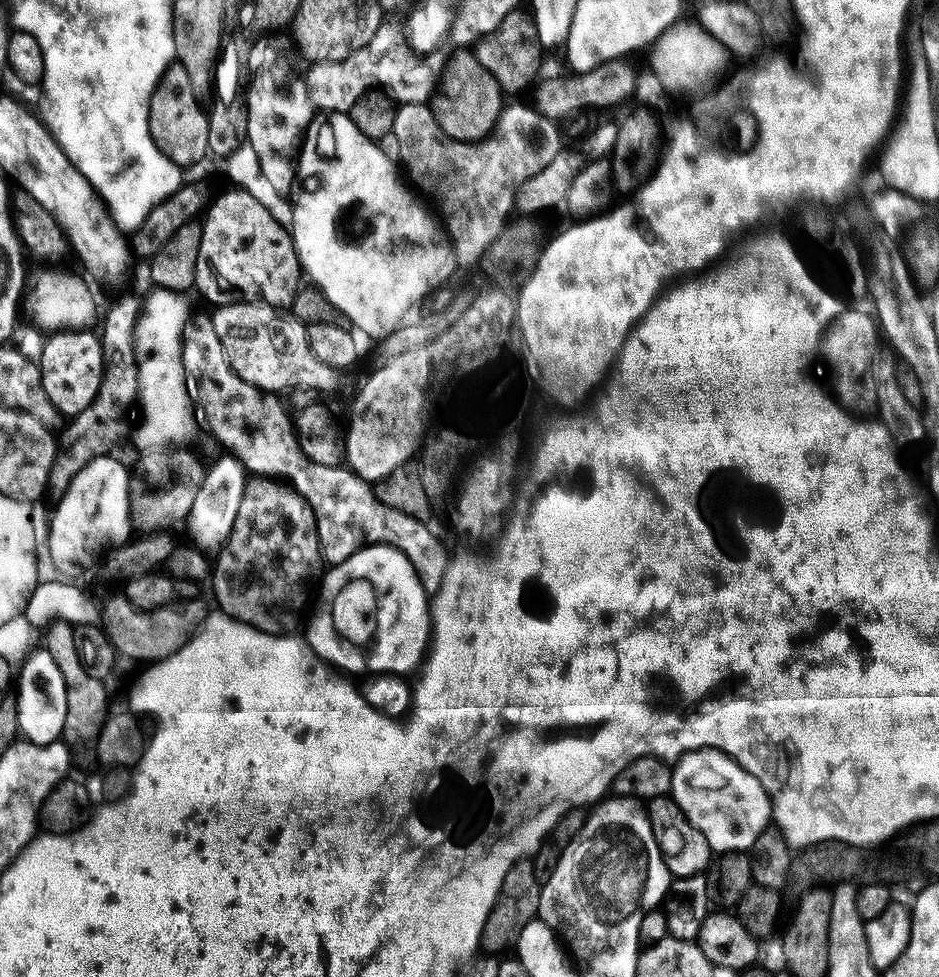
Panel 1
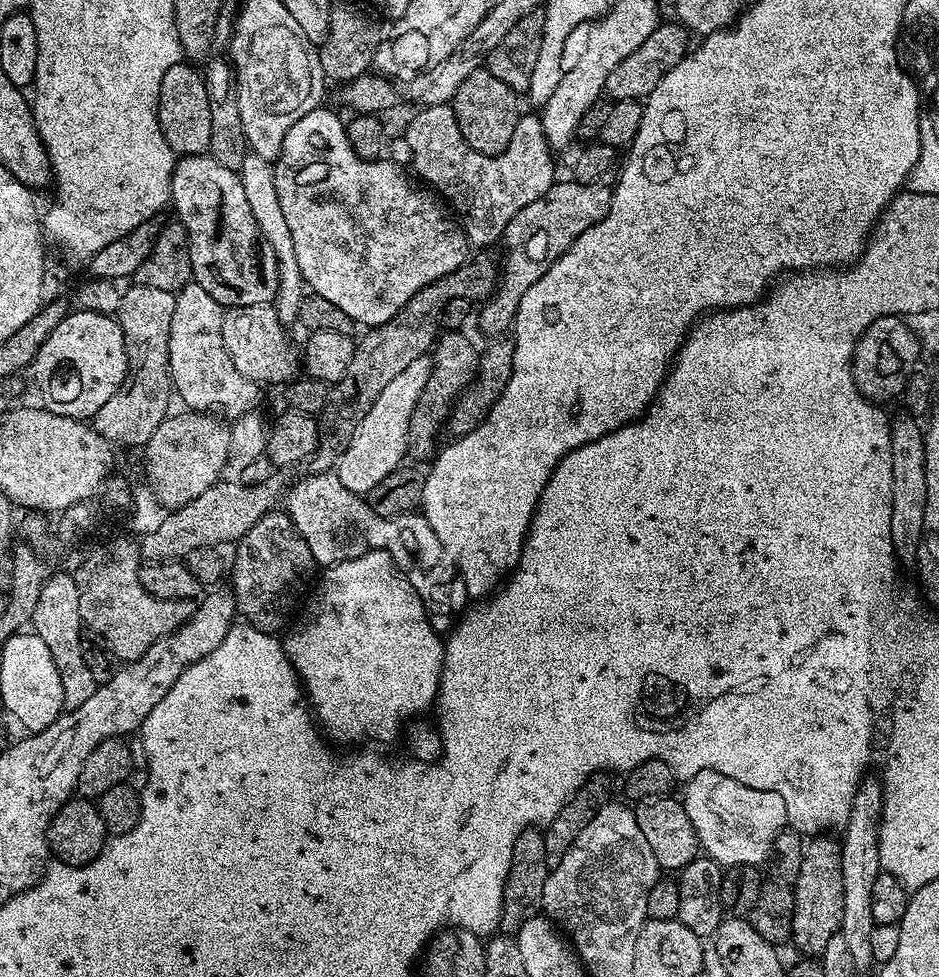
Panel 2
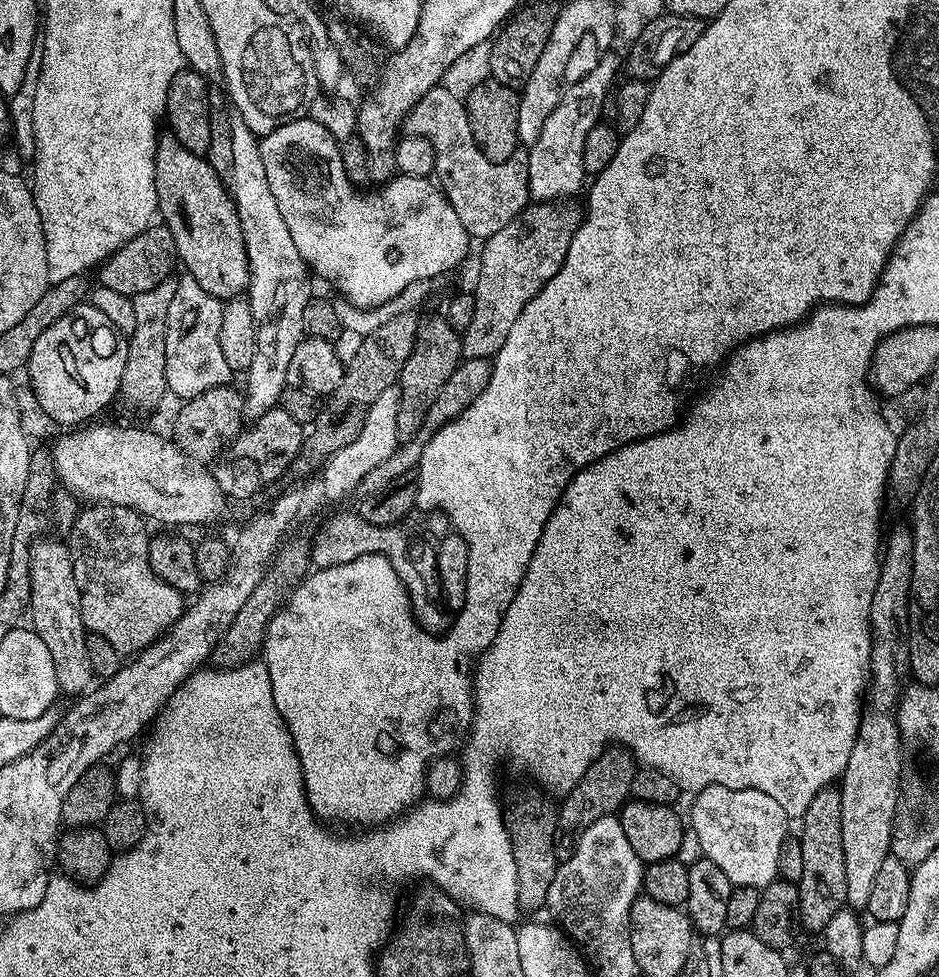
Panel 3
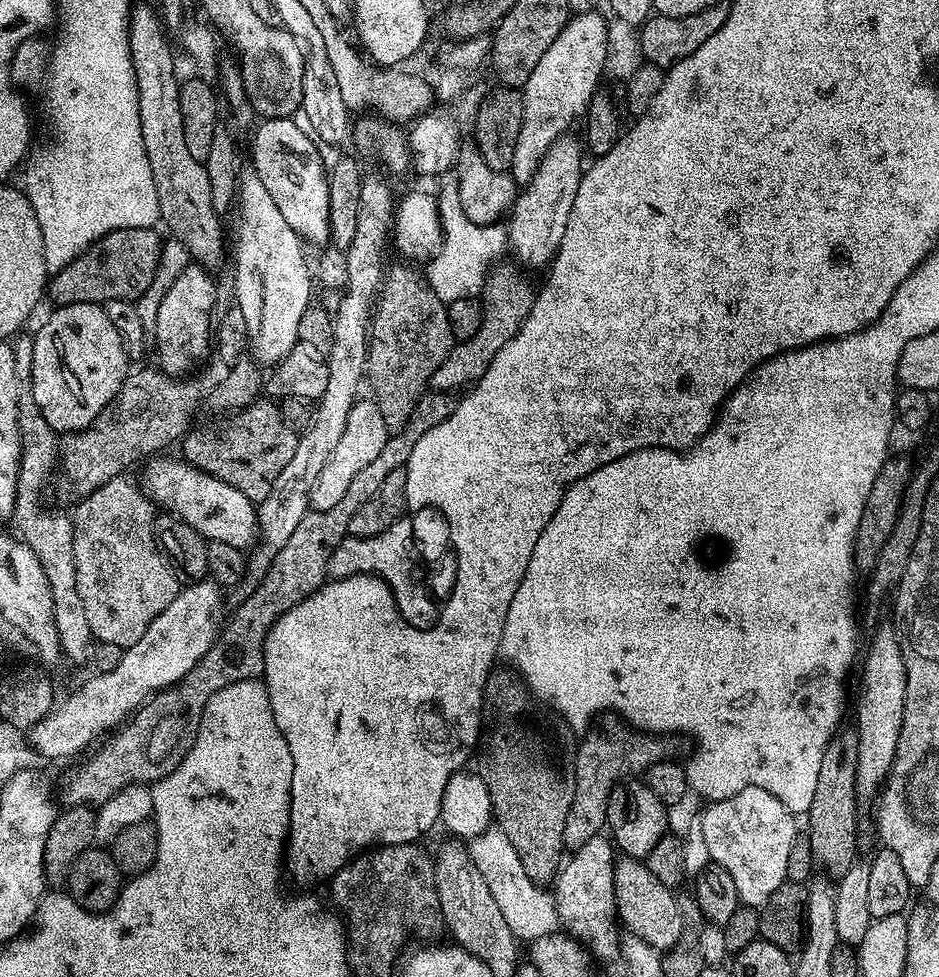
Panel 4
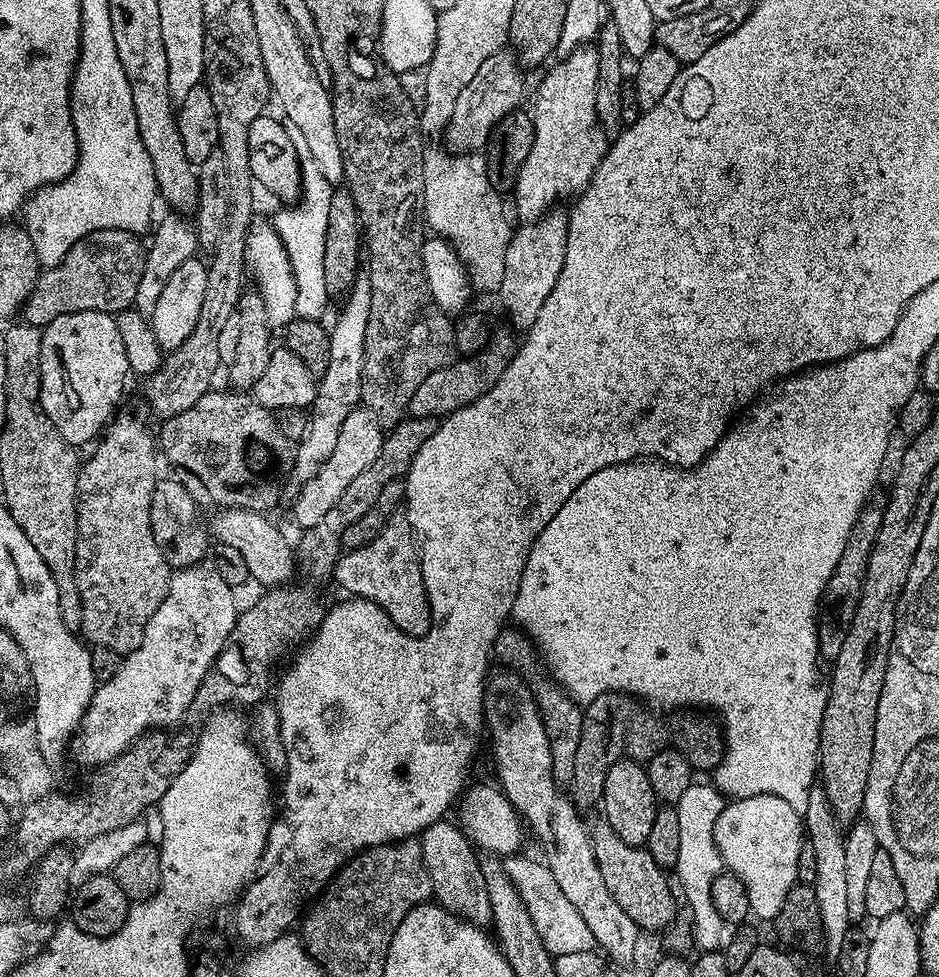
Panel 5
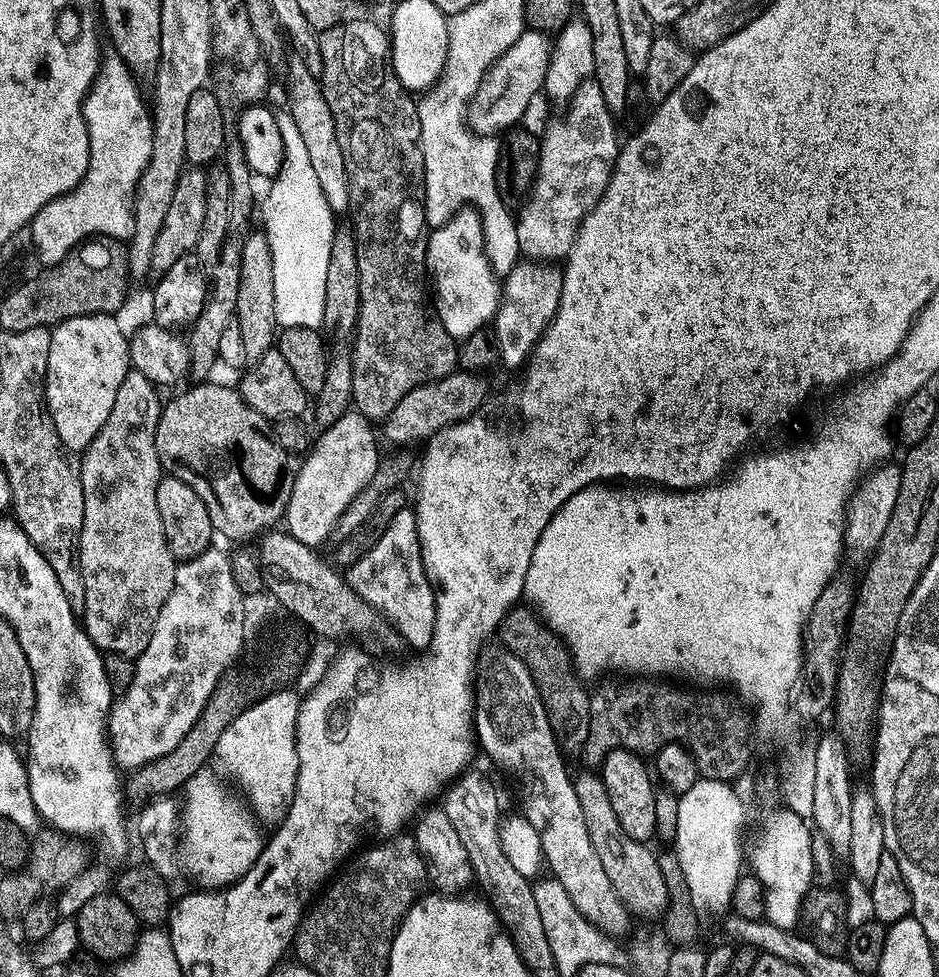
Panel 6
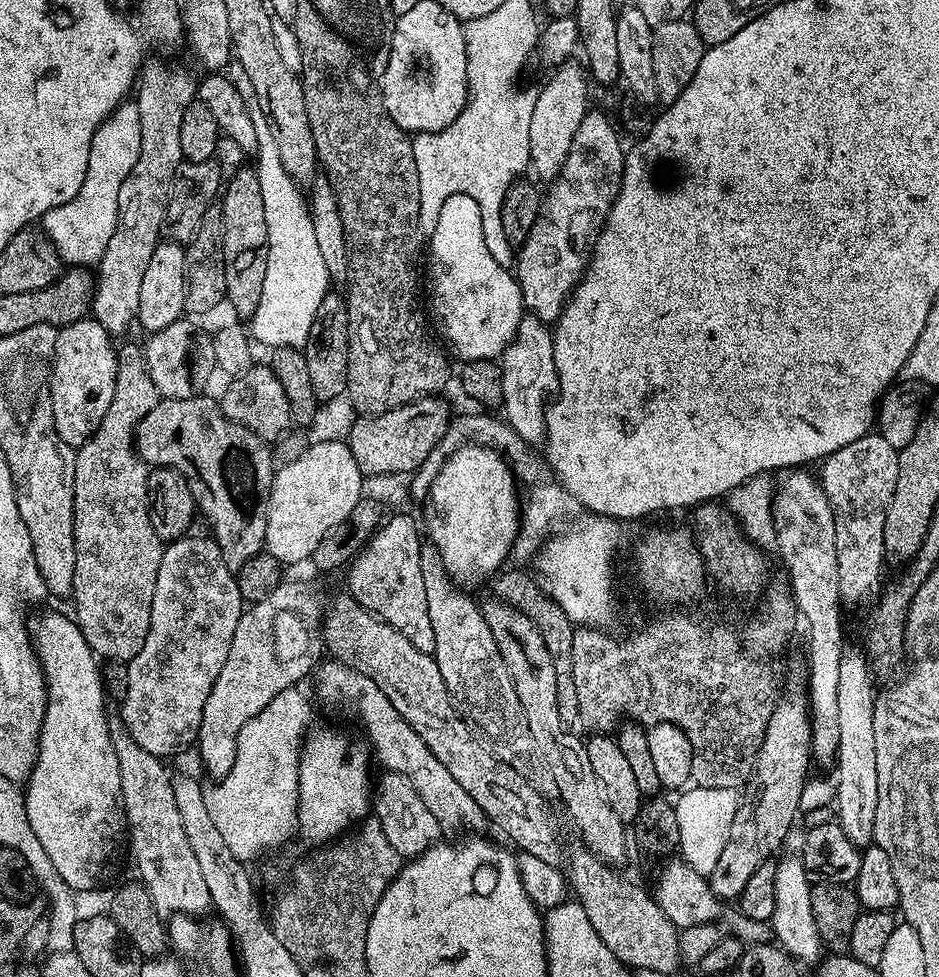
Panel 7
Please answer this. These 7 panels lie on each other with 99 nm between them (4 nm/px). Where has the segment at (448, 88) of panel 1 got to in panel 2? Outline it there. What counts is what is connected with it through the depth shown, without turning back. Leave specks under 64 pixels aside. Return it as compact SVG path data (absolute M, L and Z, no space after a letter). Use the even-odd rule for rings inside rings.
M483 66L474 70L458 86L458 90L451 100L450 107L454 118L458 122L458 130L465 142L474 150L478 150L478 154L497 156L502 154L502 150L506 150L506 146L510 146L510 138L514 138L514 126L522 115L522 109L516 105L516 100L518 100L518 93L512 88L507 88L502 82L498 82L498 78L494 78L494 74L490 74L487 67Z

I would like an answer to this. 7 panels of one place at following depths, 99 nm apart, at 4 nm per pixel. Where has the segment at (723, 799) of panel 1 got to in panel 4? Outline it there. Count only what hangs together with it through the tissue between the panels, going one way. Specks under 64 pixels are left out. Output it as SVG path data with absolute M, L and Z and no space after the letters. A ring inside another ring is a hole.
M747 788L738 790L734 798L725 800L714 800L707 805L708 809L704 812L704 818L698 822L702 830L702 838L706 838L706 850L708 859L711 863L722 866L730 878L734 878L734 886L738 886L741 905L761 909L774 890L782 886L788 880L786 874L786 862L790 859L790 846L794 846L798 835L796 829L797 817L788 811L774 794L770 794L761 788Z

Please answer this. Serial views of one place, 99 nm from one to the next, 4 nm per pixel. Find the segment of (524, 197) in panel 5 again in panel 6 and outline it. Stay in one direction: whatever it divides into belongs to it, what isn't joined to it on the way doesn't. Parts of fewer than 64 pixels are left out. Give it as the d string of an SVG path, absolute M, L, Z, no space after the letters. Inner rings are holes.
M589 78L585 80L582 86L578 86L578 90L573 94L572 99L567 101L566 108L568 108L568 113L557 124L550 125L548 133L542 136L540 140L540 161L536 167L536 183L532 185L530 198L525 200L519 209L519 212L521 211L520 216L518 214L515 217L519 255L532 262L560 262L567 257L568 252L574 246L576 231L580 229L580 223L584 220L584 215L602 198L602 194L612 177L612 168L616 165L616 155L620 153L622 147L621 141L619 139L616 141L616 124L612 121L615 120L614 113L606 106L606 98L602 98L602 90L598 90L595 79Z

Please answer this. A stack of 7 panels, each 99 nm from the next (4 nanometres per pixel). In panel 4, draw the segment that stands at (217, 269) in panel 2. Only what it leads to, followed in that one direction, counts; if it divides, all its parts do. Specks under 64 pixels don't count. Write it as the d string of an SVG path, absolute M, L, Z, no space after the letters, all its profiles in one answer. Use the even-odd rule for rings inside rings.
M133 7L128 18L128 45L134 66L134 78L138 90L138 122L142 126L142 146L146 146L146 158L150 158L150 174L154 178L154 190L158 194L160 220L169 228L175 239L186 246L189 257L201 266L213 266L224 256L224 232L220 229L217 209L212 206L210 198L210 178L206 178L203 163L190 158L186 150L186 134L182 130L182 110L180 109L181 81L176 80L172 69L172 48L164 37L165 29L155 7Z

